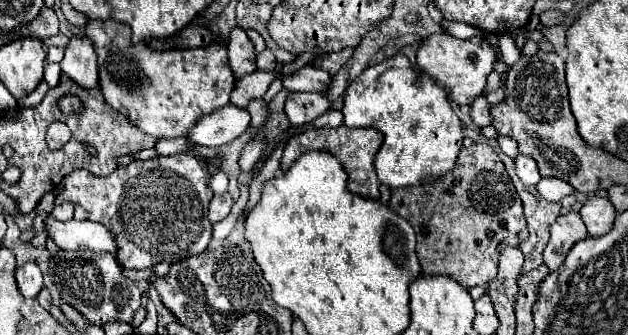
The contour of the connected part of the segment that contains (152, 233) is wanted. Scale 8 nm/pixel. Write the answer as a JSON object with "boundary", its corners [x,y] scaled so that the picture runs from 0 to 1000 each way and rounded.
{"boundary":[[[293,457],[280,463],[252,463],[232,481],[210,481],[201,499],[185,504],[185,516],[172,528],[153,528],[137,504],[121,504],[99,540],[102,567],[88,588],[86,609],[100,600],[127,606],[140,630],[140,654],[166,672],[185,713],[188,755],[185,779],[197,803],[232,803],[245,785],[264,779],[280,785],[293,767],[322,755],[338,707],[338,666],[331,660],[331,612],[338,600],[334,564],[334,510],[331,499],[293,499]]]}

